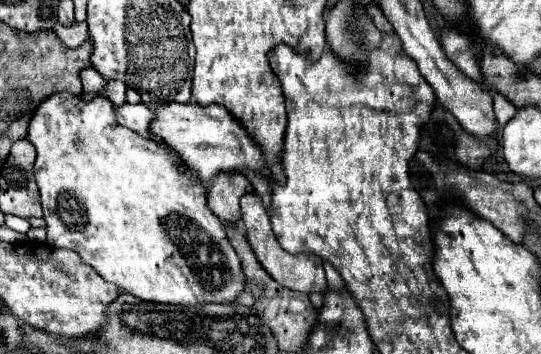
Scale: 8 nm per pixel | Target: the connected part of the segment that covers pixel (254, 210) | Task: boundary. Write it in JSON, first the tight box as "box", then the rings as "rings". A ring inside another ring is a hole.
{"box":[241,193,327,293],"rings":[[[247,193],[241,197],[241,219],[245,223],[247,229],[247,239],[249,245],[253,247],[259,263],[265,267],[265,271],[283,287],[289,287],[297,293],[323,293],[327,289],[327,281],[325,281],[325,271],[321,265],[321,257],[313,255],[313,253],[299,253],[299,255],[291,255],[285,249],[281,249],[281,245],[277,243],[277,239],[273,237],[273,229],[271,229],[271,221],[269,215],[261,203],[261,197],[257,193]]]}

